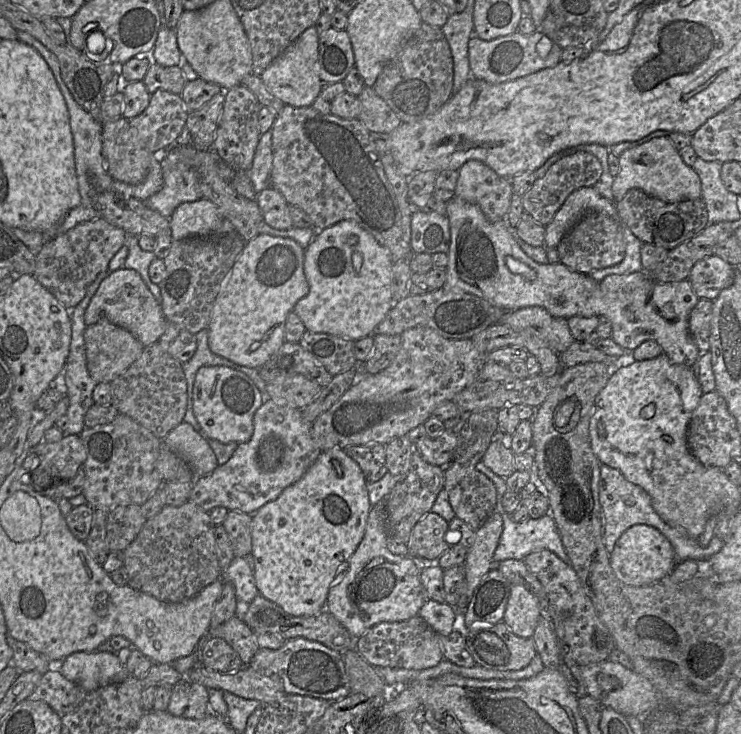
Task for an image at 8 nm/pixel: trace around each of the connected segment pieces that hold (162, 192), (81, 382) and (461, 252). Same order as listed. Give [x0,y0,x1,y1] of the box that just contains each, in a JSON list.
[[143,144,203,218],[63,269,113,436],[442,197,700,367]]

